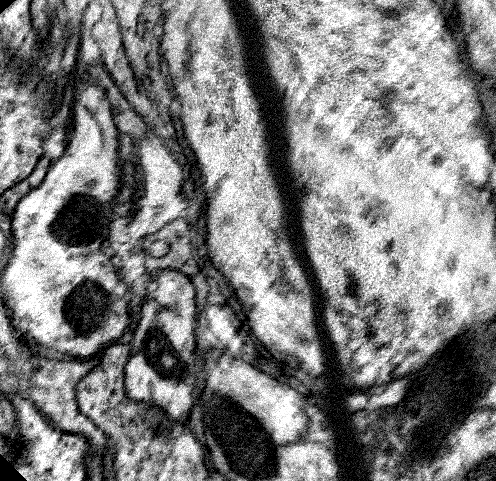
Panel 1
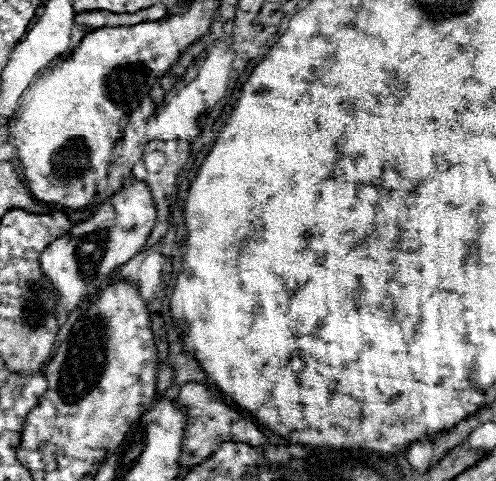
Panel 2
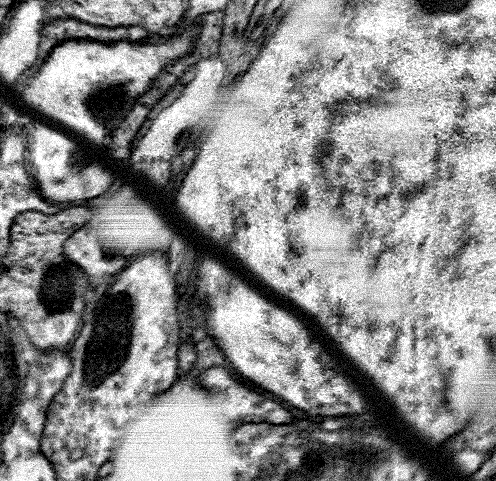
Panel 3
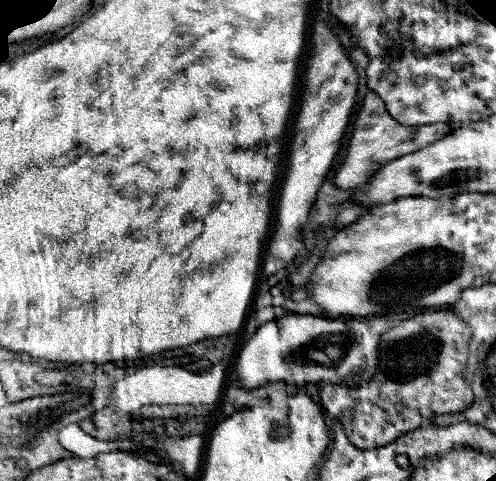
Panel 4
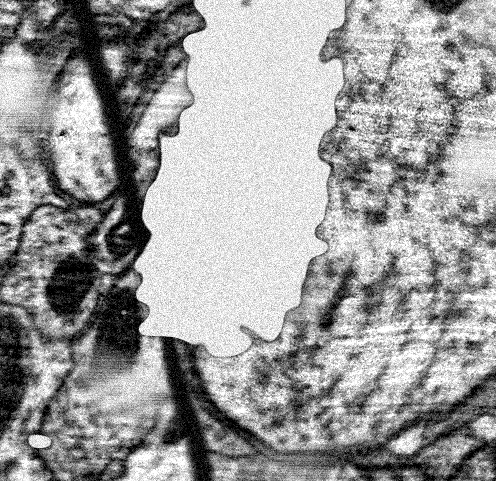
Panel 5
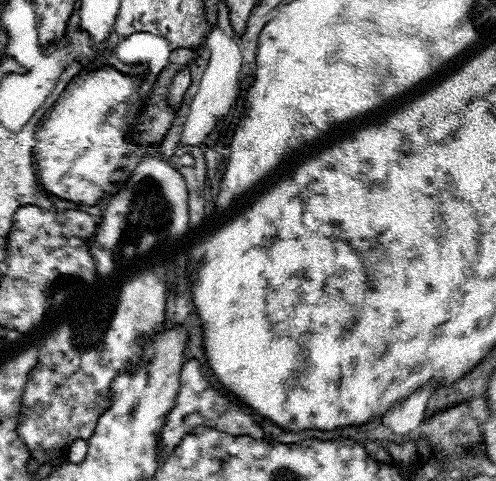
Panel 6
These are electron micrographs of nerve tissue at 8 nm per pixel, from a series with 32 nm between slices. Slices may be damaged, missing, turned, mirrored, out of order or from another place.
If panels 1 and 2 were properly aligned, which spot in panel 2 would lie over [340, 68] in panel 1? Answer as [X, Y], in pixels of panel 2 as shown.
[465, 204]

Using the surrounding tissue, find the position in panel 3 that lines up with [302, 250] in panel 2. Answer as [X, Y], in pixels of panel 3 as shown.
[285, 269]

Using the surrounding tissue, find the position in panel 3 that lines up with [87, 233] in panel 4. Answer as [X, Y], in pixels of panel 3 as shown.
[365, 116]

